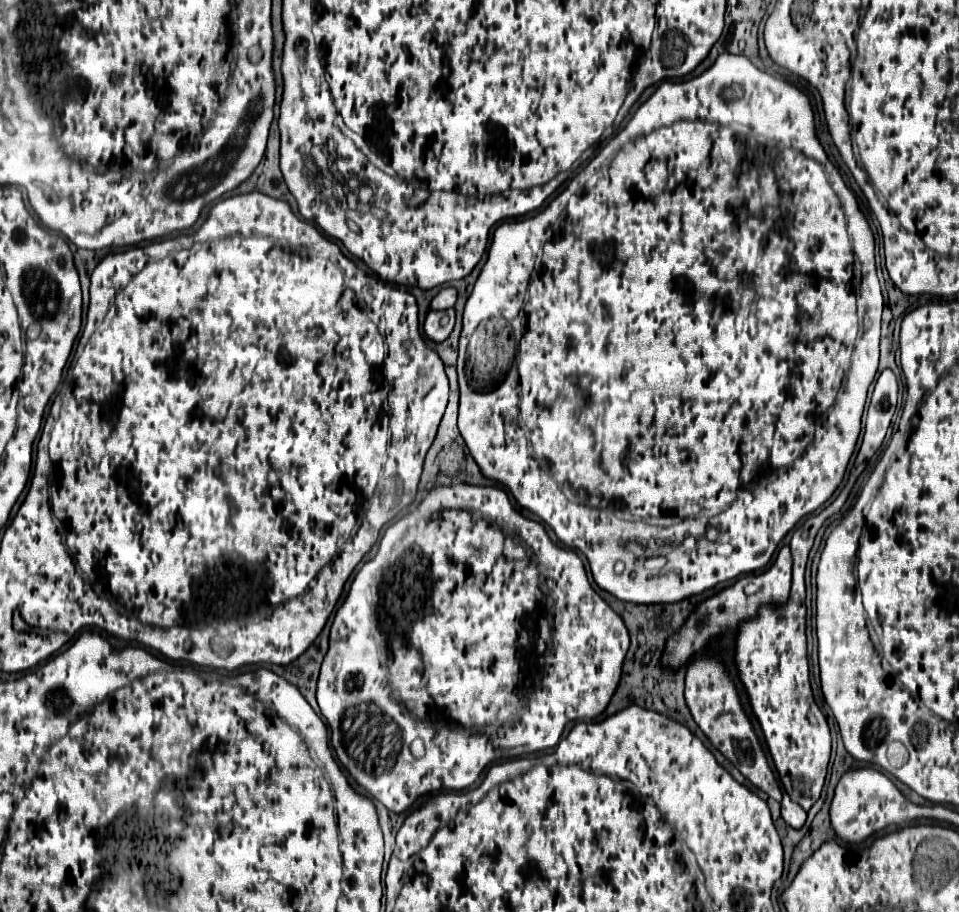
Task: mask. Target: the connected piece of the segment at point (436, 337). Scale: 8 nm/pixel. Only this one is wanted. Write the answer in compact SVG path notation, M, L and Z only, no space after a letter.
M454 308L430 310L430 314L426 316L426 322L424 322L424 334L434 342L444 342L454 328L454 320L456 320Z

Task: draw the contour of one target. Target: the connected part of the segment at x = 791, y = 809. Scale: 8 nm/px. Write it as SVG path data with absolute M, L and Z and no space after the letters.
M782 789L783 798L781 801L781 817L784 818L784 822L792 828L802 828L804 822L806 822L806 812L802 810L802 806L798 806L796 802L792 802L788 798L788 794Z

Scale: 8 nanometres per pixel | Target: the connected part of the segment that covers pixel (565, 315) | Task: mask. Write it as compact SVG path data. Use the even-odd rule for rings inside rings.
M720 54L720 56L718 56L718 58L716 58L716 62L714 62L714 64L712 64L712 66L710 66L710 68L708 68L708 70L706 70L706 72L702 72L702 74L700 74L700 76L696 76L696 78L690 78L690 80L684 80L684 82L664 82L664 84L660 84L660 86L658 86L658 90L656 90L656 92L654 92L654 94L652 94L652 96L650 96L650 98L648 98L648 100L646 100L646 102L644 102L644 104L642 104L642 106L640 106L640 108L638 108L638 110L636 110L636 114L634 114L634 116L632 116L632 120L630 120L630 122L628 122L628 124L626 124L626 126L624 126L624 130L622 130L622 132L620 132L620 134L618 134L618 136L614 136L614 138L612 138L612 140L609 140L609 141L608 141L608 143L607 143L607 144L606 144L606 145L605 145L605 146L604 146L604 148L601 148L601 150L600 150L600 151L599 151L599 153L598 153L598 154L597 154L597 156L596 156L596 158L594 158L594 160L592 160L592 162L590 162L590 164L588 164L588 165L587 165L587 166L586 166L586 167L585 167L585 168L584 168L584 169L583 169L583 170L582 170L582 172L580 172L580 174L578 174L578 176L575 176L575 177L574 177L574 178L572 178L572 182L569 182L569 183L568 183L568 184L567 184L567 186L566 186L566 190L564 190L564 192L560 192L560 194L558 194L558 196L556 196L556 198L554 198L554 200L552 200L552 202L550 202L550 204L548 204L548 206L546 206L546 208L544 208L544 210L542 210L542 212L538 212L538 214L536 214L536 216L530 216L530 218L524 218L524 220L516 220L516 222L504 222L504 224L500 224L500 226L498 226L498 228L496 228L496 232L494 232L494 238L492 238L492 244L490 244L490 250L488 250L488 260L486 260L486 264L484 264L484 268L482 268L482 272L480 272L480 276L478 276L478 280L476 280L476 284L474 284L474 290L472 290L472 294L470 294L470 298L468 298L468 302L466 302L466 304L465 304L465 308L464 308L464 313L463 313L463 327L462 327L462 331L461 331L461 334L460 334L460 338L459 338L459 344L458 344L458 358L457 358L457 365L456 365L456 370L457 370L457 375L458 375L458 385L459 385L459 393L460 393L460 396L459 396L459 411L458 411L458 421L457 421L457 426L458 426L458 428L460 428L460 434L462 434L462 438L464 438L464 442L466 442L466 446L468 446L468 450L470 450L470 454L472 454L472 456L474 456L474 460L476 460L476 462L478 462L478 466L480 466L480 470L482 470L482 474L486 474L486 476L488 476L488 478L492 478L492 480L498 480L498 482L502 482L502 484L506 484L506 486L508 486L508 488L510 488L510 492L512 492L512 496L514 496L514 498L516 498L516 502L518 502L518 504L520 504L520 506L522 506L522 508L528 508L528 510L530 510L530 512L534 512L534 514L536 514L536 516L538 516L538 518L540 518L540 520L542 520L542 522L546 522L546 524L548 524L548 526L550 526L550 528L552 528L552 530L554 530L554 534L556 534L556 536L558 536L558 540L560 540L560 542L562 542L562 544L566 544L566 546L568 546L568 548L576 548L576 550L580 550L580 552L582 552L582 554L584 554L584 556L586 556L586 558L588 558L588 562L590 562L590 568L592 568L592 576L594 576L594 582L596 582L596 584L598 584L598 586L600 586L600 588L602 588L602 590L606 590L606 592L610 592L610 594L612 594L612 596L616 596L616 598L618 598L618 600L622 600L622 602L636 602L636 604L674 604L674 602L680 602L680 600L684 600L684 598L690 598L690 596L694 596L694 594L702 594L702 592L704 592L704 590L710 590L710 588L714 588L714 586L716 586L716 584L720 584L720 582L726 582L726 580L732 580L732 578L738 578L738 576L742 576L742 574L750 574L750 572L754 572L754 570L760 570L760 568L764 568L764 566L766 566L766 564L768 564L768 562L770 562L770 558L772 558L772 554L774 554L774 550L776 550L776 548L778 548L778 544L780 544L780 540L782 540L782 538L784 538L784 536L786 536L786 534L788 534L788 532L790 532L790 530L792 530L792 528L794 528L794 526L796 526L796 524L798 524L798 520L800 520L800 518L802 518L802 516L806 516L806 514L812 514L812 512L814 512L814 510L816 510L816 508L820 508L820 506L822 506L822 504L824 504L824 502L826 502L826 500L830 500L830 496L832 496L832 494L834 494L834 492L836 492L836 488L838 488L838 486L840 486L840 482L842 482L842 478L844 478L844 472L846 472L846 466L848 466L848 460L850 460L850 456L852 456L852 452L854 452L854 446L856 446L856 440L858 440L858 434L860 434L860 418L862 418L862 412L864 412L864 402L866 402L866 394L868 394L868 386L870 386L870 384L872 384L872 380L874 380L874 376L876 376L876 368L878 368L878 365L879 365L879 357L880 357L880 336L881 336L881 319L882 319L882 308L884 308L884 300L882 300L882 290L881 290L881 286L880 286L880 282L879 282L879 279L878 279L878 276L877 276L877 270L876 270L876 264L874 264L874 234L872 234L872 230L870 230L870 226L868 226L868 222L866 222L866 218L864 218L864 214L862 214L862 212L860 212L860 208L858 208L858 202L856 202L856 198L854 198L854 194L852 194L852 192L850 192L850 190L848 190L848 188L846 188L846 184L844 184L844 180L842 180L842 176L840 176L840 172L838 172L838 170L836 170L836 166L834 166L834 164L832 164L832 162L830 162L830 160L828 160L828 156L826 156L826 152L824 152L824 148L822 148L822 144L820 144L820 140L818 140L818 134L816 134L816 122L814 122L814 110L812 110L812 104L810 104L810 98L808 98L808 96L806 96L806 94L804 94L804 92L800 92L800 90L798 90L798 88L796 88L796 86L794 86L794 84L790 84L790 82L786 82L786 80L780 80L780 78L776 78L776 76L770 76L770 74L768 74L768 72L762 72L762 70L758 70L758 68L756 68L756 66L754 66L754 64L752 64L752 62L750 62L750 60L748 60L748 58L746 58L746 56L742 56L742 54ZM858 300L862 300L862 308L864 308L864 314L862 314L862 336L858 336L858 330L860 330L860 320L858 320L858 306L856 306L856 304L858 304ZM488 318L504 318L504 320L506 320L506 326L502 326L502 322L482 322L482 320L488 320ZM630 516L632 516L632 518L634 518L634 516L636 516L636 518L660 518L660 516L676 516L676 518L680 518L680 522L678 522L678 524L676 524L676 526L670 526L670 528L654 528L654 526L650 526L650 524L644 524L644 522L642 522L642 520L630 520ZM718 544L730 544L730 546L732 546L732 554L728 554L728 556L718 556L718 554L716 554L716 546L718 546ZM620 560L622 560L622 562L624 562L624 564L626 564L626 568L630 568L630 570L622 570L622 574L620 574L620 572L616 572L616 562L620 562Z

